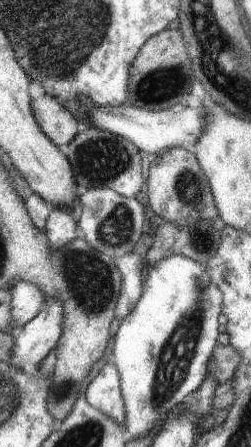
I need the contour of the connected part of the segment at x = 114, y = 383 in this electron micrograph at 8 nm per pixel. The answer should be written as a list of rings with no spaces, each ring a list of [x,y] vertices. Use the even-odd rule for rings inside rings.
[[[114,363],[105,364],[90,383],[86,401],[125,429],[125,398],[120,383],[117,366]]]

